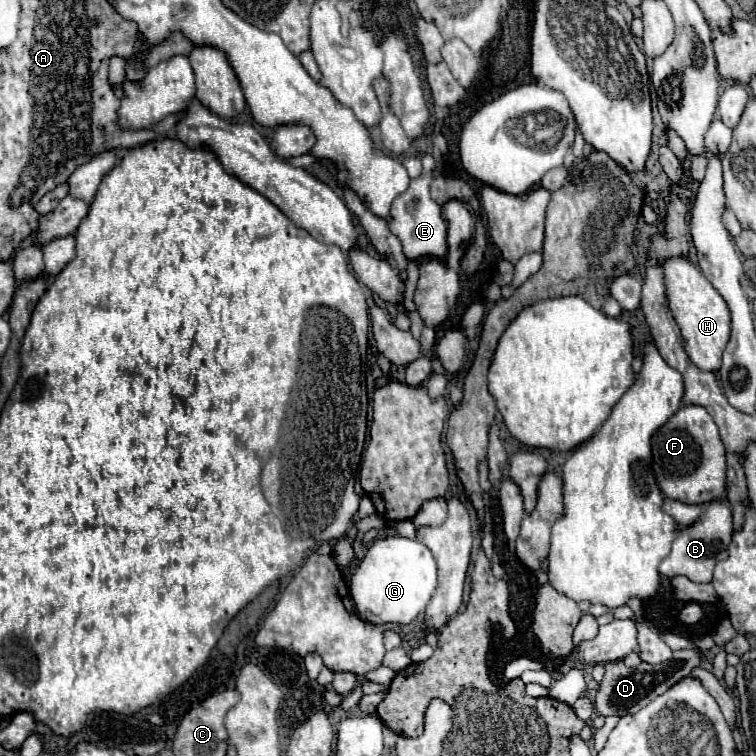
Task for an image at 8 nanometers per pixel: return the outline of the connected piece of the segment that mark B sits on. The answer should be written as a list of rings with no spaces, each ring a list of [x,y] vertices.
[[[709,502],[703,506],[701,516],[693,524],[689,524],[685,530],[679,532],[679,536],[673,542],[671,554],[661,562],[659,572],[667,576],[669,580],[675,576],[685,576],[697,584],[711,582],[715,564],[727,558],[727,546],[731,544],[731,536],[733,536],[731,510],[723,502]]]

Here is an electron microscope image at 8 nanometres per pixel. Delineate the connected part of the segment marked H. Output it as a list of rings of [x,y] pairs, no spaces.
[[[671,258],[665,262],[665,286],[671,314],[681,328],[683,348],[689,360],[707,372],[717,372],[721,368],[721,356],[731,334],[731,314],[727,302],[713,288],[713,284],[693,266],[687,258]]]

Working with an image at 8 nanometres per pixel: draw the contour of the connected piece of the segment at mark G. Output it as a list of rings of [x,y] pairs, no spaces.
[[[387,536],[373,542],[351,578],[351,598],[357,614],[375,624],[411,624],[425,612],[437,586],[435,558],[425,544],[403,536]]]

